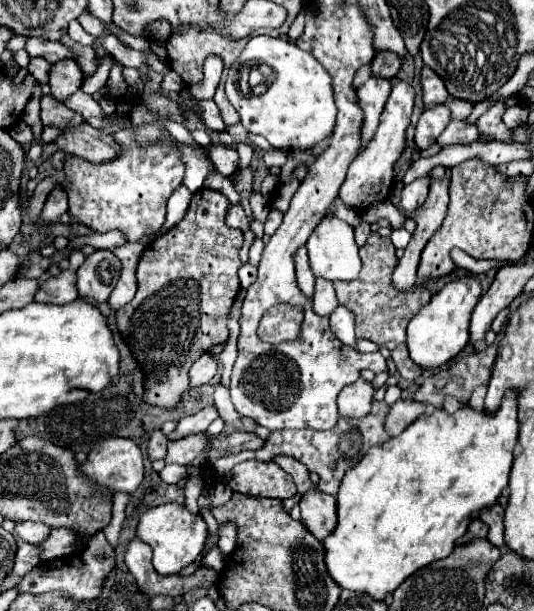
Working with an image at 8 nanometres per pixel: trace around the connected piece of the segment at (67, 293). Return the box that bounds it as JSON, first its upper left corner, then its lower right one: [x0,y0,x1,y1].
[36,251,86,305]

